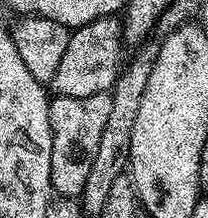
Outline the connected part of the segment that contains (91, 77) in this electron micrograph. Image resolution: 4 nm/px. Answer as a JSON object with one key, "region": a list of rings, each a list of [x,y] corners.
{"region":[[[109,16],[109,17],[103,17],[99,18],[97,20],[94,20],[92,22],[89,22],[85,24],[85,26],[81,26],[76,28],[72,33],[70,37],[70,41],[68,41],[67,49],[65,49],[65,54],[61,58],[61,63],[59,63],[59,67],[52,79],[51,87],[54,92],[57,95],[63,95],[67,97],[89,97],[89,96],[95,96],[95,95],[102,95],[106,94],[107,92],[110,92],[113,88],[113,83],[115,80],[117,80],[117,76],[120,75],[121,68],[123,65],[123,59],[121,63],[121,47],[123,48],[124,44],[124,26],[122,25],[122,22],[116,17],[116,16]]]}

